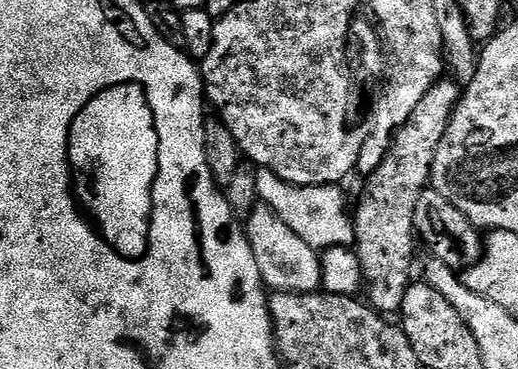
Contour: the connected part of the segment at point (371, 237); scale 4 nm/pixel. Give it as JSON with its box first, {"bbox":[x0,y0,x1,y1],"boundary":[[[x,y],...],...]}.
{"bbox":[352,79,459,315],"boundary":[[[440,79],[430,88],[428,95],[424,95],[424,99],[420,99],[420,103],[416,103],[412,115],[408,115],[408,119],[394,134],[390,142],[390,149],[386,152],[386,158],[380,163],[380,167],[376,167],[376,171],[372,171],[365,178],[366,190],[363,191],[362,198],[358,201],[358,210],[353,210],[354,243],[352,248],[355,255],[358,256],[365,285],[364,293],[366,291],[370,296],[369,307],[382,315],[397,314],[401,310],[406,288],[412,284],[410,260],[414,257],[414,245],[416,246],[414,208],[422,192],[430,185],[434,156],[440,147],[440,139],[444,139],[444,131],[454,113],[459,93],[459,86],[453,80]]]}

